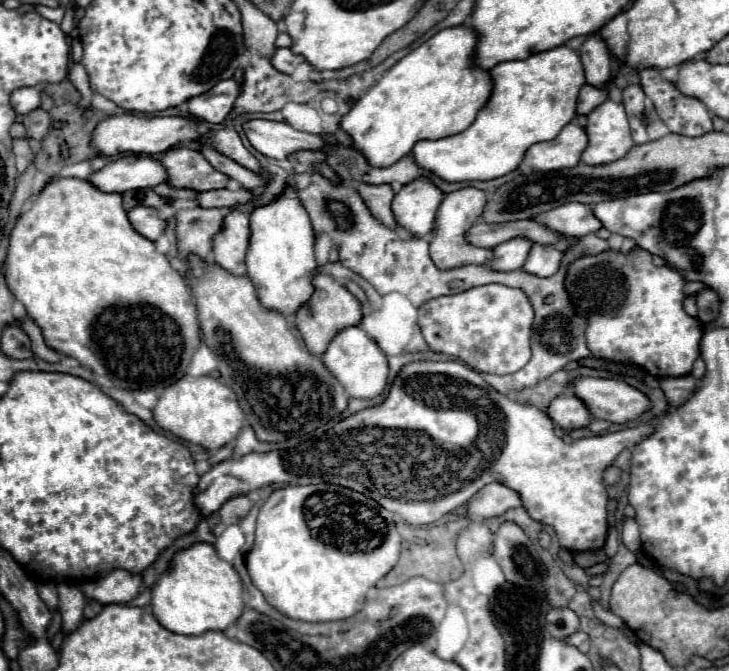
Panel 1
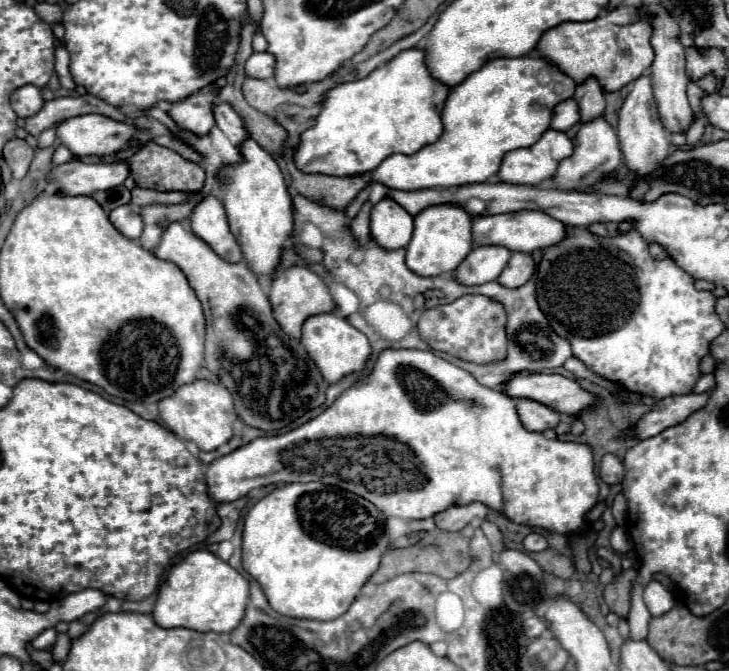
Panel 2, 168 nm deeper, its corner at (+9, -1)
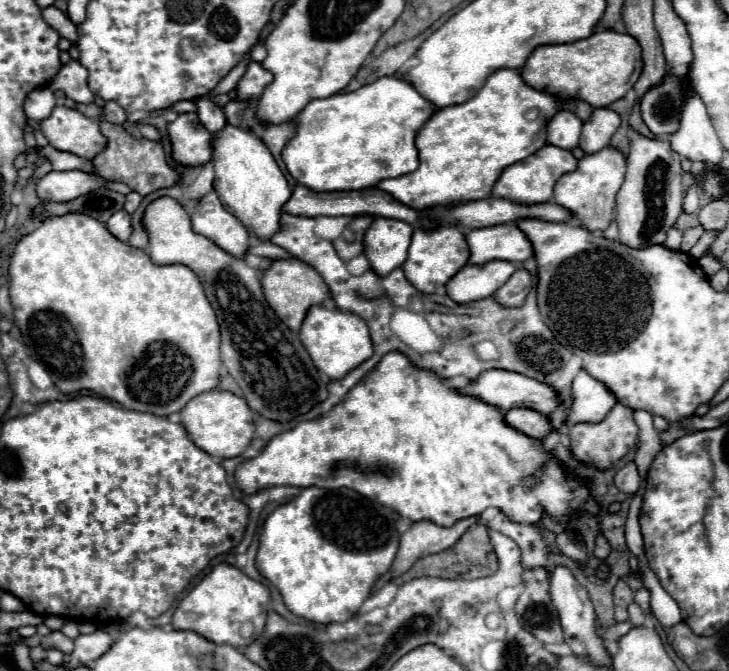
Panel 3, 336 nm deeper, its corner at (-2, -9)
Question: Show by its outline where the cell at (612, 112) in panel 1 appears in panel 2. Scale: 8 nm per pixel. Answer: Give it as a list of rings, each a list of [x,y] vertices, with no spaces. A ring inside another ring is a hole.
[[[593,119],[589,123],[583,123],[577,137],[573,139],[575,151],[571,157],[563,159],[553,175],[553,181],[557,185],[557,189],[561,191],[587,191],[587,193],[595,193],[593,191],[593,183],[597,183],[597,179],[601,179],[601,175],[607,175],[609,171],[615,171],[621,165],[621,149],[619,149],[619,141],[615,135],[615,129],[603,119]]]

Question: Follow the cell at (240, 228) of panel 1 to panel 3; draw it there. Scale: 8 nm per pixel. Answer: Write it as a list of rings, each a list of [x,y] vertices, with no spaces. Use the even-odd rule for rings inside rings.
[[[214,191],[202,197],[198,203],[198,209],[194,209],[192,229],[212,239],[220,249],[224,249],[234,257],[242,259],[248,253],[248,247],[250,247],[248,229],[222,207]]]

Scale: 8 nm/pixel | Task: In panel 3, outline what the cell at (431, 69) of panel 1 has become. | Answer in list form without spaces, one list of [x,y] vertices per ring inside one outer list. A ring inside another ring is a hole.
[[[382,77],[352,93],[310,101],[298,115],[296,135],[282,159],[292,177],[312,191],[376,187],[382,179],[416,171],[420,165],[416,135],[434,113],[434,103],[422,97],[404,77]]]

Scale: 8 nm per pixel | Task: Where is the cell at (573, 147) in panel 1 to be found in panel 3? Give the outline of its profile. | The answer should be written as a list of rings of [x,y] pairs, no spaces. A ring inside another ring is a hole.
[[[544,145],[540,151],[536,151],[528,159],[508,167],[496,181],[492,195],[504,195],[504,199],[516,199],[516,203],[544,203],[552,199],[556,181],[564,173],[574,171],[576,167],[578,167],[578,159],[570,151],[556,145]]]

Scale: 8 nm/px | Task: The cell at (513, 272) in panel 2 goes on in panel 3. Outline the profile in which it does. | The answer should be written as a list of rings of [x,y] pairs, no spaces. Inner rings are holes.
[[[518,269],[496,293],[494,299],[498,303],[504,303],[506,307],[520,307],[526,299],[526,295],[532,289],[532,273],[526,269]]]

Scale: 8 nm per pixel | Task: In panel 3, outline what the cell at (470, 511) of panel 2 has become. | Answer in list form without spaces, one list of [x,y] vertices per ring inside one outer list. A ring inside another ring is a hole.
[[[470,517],[470,519],[462,519],[456,521],[452,527],[440,527],[434,525],[430,521],[418,521],[414,523],[402,537],[400,537],[400,555],[396,553],[396,559],[390,567],[390,573],[382,575],[376,585],[374,591],[380,589],[384,583],[392,581],[394,577],[406,573],[416,559],[432,555],[432,553],[440,553],[450,549],[472,525],[478,523],[478,517]]]

